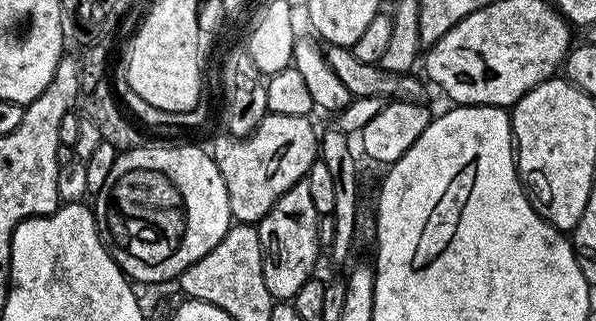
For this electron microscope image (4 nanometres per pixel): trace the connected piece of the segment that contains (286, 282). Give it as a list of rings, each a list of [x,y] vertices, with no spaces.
[[[303,180],[283,194],[257,225],[263,259],[263,283],[267,283],[267,291],[271,291],[278,302],[288,302],[299,291],[299,287],[303,287],[303,283],[314,276],[317,256],[323,252],[317,230],[318,220],[315,203],[311,203],[307,183]]]

